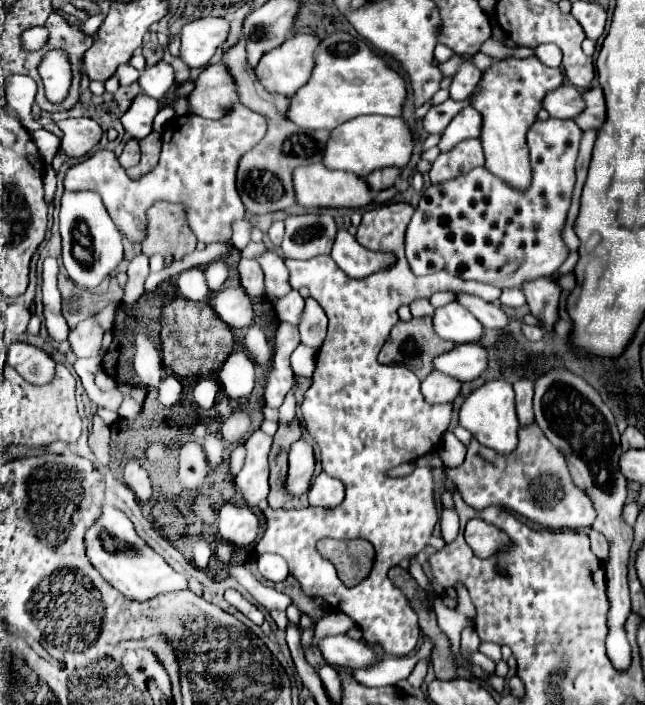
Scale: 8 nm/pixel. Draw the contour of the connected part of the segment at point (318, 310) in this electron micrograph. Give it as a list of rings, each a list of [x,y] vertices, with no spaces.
[[[308,298],[304,314],[302,314],[302,322],[300,322],[302,344],[318,350],[326,338],[326,326],[328,326],[326,312],[314,298]]]

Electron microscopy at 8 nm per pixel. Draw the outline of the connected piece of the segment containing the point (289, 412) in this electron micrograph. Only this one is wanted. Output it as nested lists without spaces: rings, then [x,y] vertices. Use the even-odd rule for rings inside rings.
[[[295,376],[294,379],[295,379],[295,381],[294,381],[294,385],[293,385],[292,389],[286,395],[284,403],[279,408],[279,415],[280,415],[279,422],[280,423],[290,423],[293,420],[293,418],[295,417],[296,399],[293,394],[296,389],[296,386],[297,386],[296,380],[298,379],[298,377]],[[283,418],[285,418],[285,420],[281,420]]]

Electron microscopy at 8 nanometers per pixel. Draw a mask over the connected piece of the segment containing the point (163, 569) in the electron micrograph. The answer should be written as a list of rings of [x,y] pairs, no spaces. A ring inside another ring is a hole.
[[[106,506],[104,508],[104,514],[102,518],[86,532],[86,554],[92,562],[92,566],[116,588],[120,590],[124,596],[132,598],[132,600],[138,600],[138,602],[146,602],[154,596],[160,596],[160,594],[168,594],[168,592],[176,592],[176,590],[188,590],[188,580],[174,572],[166,560],[156,554],[134,530],[134,524],[130,522],[130,518],[112,508],[112,506]],[[116,542],[120,544],[132,544],[136,548],[136,552],[130,552],[130,550],[116,550]]]

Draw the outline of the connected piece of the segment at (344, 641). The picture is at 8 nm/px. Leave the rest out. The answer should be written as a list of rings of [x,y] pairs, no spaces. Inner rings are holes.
[[[346,634],[324,636],[316,642],[316,646],[318,646],[324,662],[328,662],[330,666],[356,670],[356,668],[368,668],[380,660],[370,646],[366,646],[360,640],[350,638]]]

